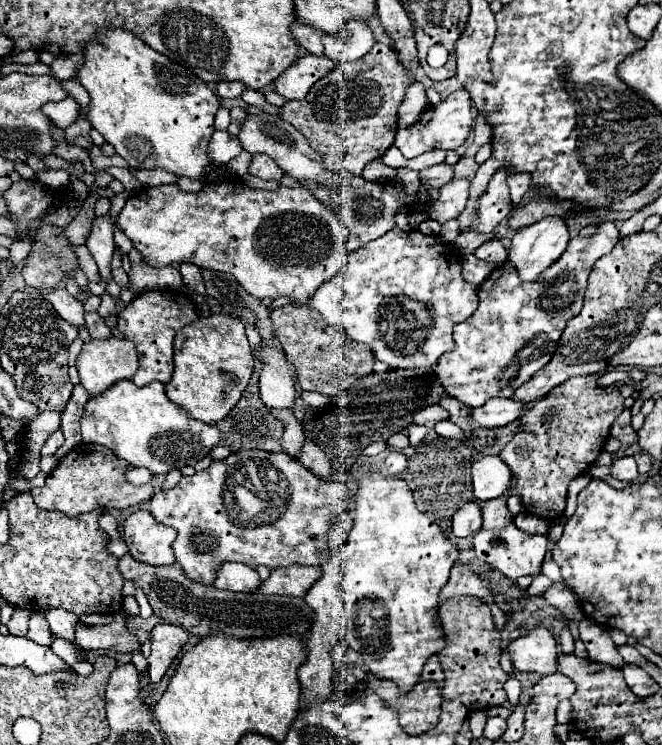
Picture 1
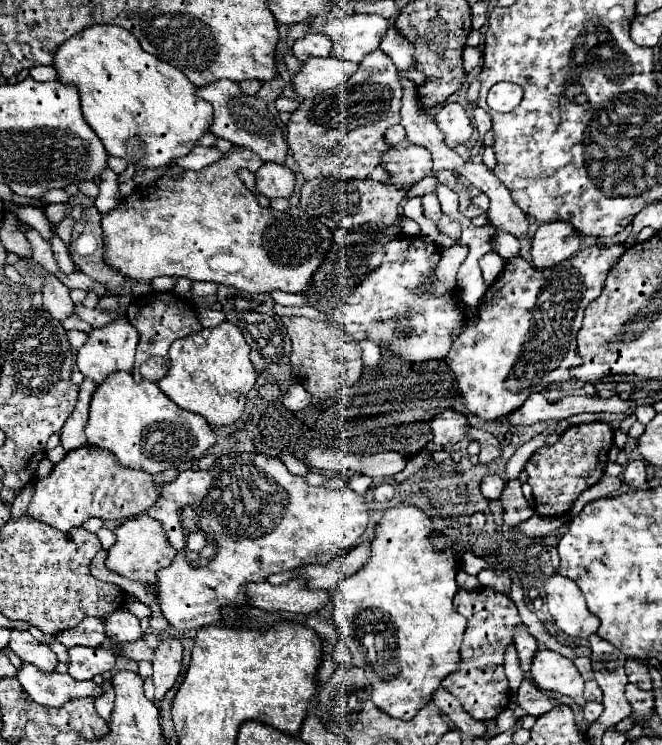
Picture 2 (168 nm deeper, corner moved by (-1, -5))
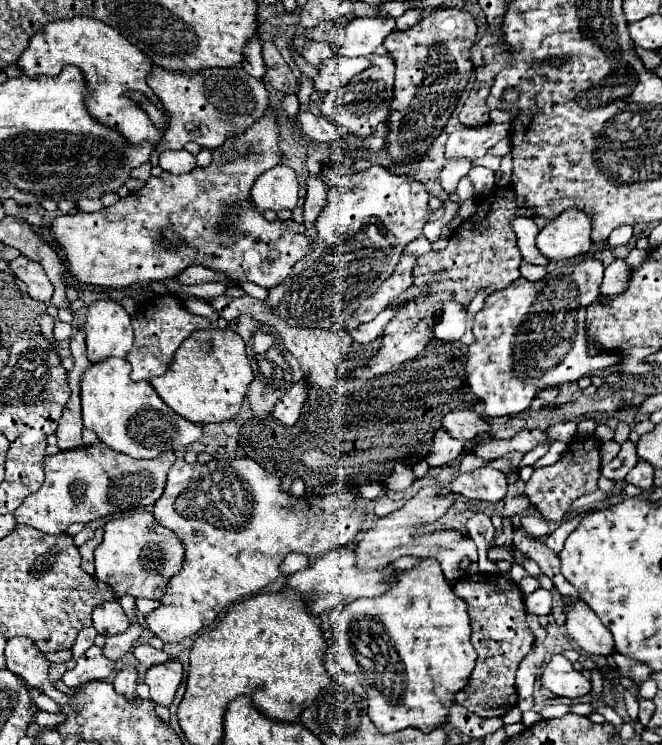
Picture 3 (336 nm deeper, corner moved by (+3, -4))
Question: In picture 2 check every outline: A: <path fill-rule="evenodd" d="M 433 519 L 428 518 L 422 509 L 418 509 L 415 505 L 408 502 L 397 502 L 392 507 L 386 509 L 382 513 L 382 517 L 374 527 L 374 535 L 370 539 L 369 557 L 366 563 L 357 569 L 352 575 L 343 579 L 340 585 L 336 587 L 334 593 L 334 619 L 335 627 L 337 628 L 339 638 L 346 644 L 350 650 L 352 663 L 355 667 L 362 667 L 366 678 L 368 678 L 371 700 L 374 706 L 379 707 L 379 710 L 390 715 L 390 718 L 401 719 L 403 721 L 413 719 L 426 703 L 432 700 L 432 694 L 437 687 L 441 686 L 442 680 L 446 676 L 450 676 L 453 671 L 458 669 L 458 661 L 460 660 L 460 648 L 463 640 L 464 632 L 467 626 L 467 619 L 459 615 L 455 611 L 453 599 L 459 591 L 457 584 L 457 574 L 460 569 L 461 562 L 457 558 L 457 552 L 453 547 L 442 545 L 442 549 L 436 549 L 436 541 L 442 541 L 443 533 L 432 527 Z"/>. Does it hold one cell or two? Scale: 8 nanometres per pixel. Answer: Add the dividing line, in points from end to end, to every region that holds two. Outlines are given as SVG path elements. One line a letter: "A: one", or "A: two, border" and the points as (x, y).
A: one

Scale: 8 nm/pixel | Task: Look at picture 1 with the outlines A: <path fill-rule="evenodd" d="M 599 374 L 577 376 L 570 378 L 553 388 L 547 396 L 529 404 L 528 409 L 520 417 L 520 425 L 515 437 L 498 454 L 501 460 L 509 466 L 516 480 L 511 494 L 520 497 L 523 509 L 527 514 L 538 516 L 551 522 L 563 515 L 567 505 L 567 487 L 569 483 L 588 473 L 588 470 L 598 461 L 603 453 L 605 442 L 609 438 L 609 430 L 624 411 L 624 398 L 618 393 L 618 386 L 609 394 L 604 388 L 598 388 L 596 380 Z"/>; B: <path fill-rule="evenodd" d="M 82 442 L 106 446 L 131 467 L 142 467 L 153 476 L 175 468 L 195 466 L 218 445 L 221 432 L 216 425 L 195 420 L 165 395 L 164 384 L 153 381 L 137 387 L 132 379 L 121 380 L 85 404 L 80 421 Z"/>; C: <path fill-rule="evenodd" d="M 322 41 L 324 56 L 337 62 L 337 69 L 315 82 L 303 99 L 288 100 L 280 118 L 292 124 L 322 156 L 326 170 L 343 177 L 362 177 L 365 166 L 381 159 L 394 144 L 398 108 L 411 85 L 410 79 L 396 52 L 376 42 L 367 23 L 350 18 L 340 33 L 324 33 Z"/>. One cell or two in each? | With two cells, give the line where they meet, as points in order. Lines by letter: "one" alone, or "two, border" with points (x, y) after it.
A: one
B: one
C: two, border (376, 43), (361, 57), (338, 65)

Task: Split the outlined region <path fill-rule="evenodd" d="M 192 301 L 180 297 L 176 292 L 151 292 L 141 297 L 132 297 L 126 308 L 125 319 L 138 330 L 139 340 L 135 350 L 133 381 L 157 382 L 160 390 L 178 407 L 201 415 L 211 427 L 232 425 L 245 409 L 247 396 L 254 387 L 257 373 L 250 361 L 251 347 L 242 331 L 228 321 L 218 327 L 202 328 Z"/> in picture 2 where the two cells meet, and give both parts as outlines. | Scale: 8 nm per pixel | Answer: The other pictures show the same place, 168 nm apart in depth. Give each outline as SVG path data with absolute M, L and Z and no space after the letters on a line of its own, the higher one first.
M151 292L141 297L132 297L126 308L125 319L138 330L139 340L135 350L134 368L131 371L133 381L158 382L170 369L169 349L174 341L189 337L202 328L192 301L180 297L176 292Z
M225 320L218 327L174 341L169 349L170 369L157 385L178 407L201 415L211 427L232 425L242 416L248 393L257 380L250 352L242 331Z

